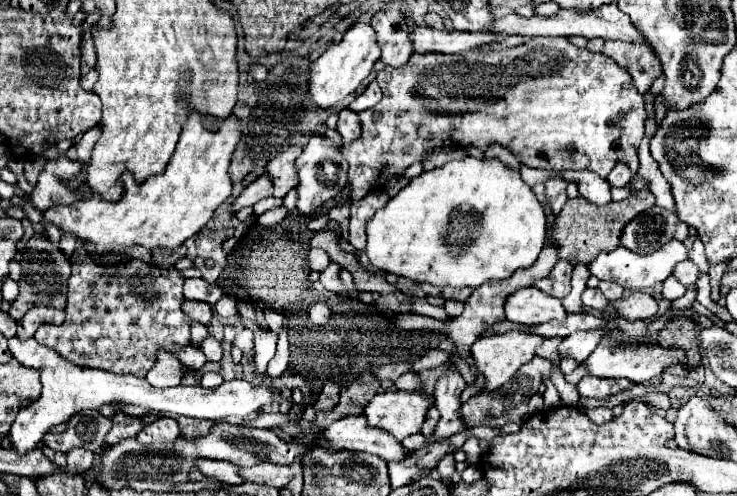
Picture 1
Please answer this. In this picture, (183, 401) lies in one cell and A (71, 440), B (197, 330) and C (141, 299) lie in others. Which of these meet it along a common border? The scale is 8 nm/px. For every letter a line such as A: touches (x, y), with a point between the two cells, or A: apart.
A: touches (82, 413)
B: apart
C: touches (83, 365)

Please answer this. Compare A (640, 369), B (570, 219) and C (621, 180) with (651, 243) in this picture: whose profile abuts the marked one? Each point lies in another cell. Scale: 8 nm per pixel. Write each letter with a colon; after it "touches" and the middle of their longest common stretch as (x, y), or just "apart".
A: apart
B: touches (630, 220)
C: apart

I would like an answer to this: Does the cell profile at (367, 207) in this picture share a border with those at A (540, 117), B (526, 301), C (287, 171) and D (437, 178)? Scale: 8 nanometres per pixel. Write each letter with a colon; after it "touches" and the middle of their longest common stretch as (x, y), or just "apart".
A: touches (368, 194)
B: apart
C: apart
D: touches (370, 219)

